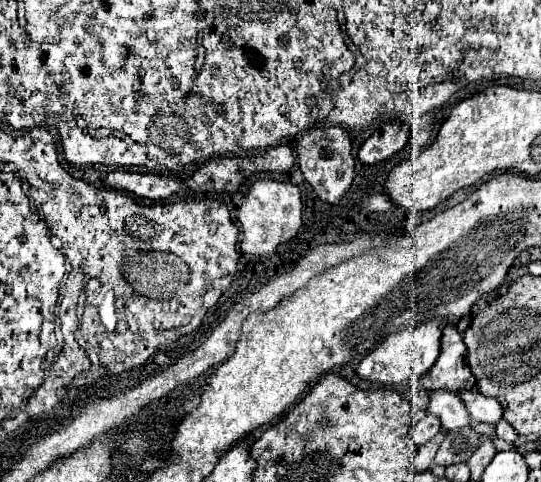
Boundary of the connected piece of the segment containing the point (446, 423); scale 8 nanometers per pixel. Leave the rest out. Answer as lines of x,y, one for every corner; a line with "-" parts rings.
430,391
430,413
440,417
444,429
460,429
470,425
470,415
458,393

